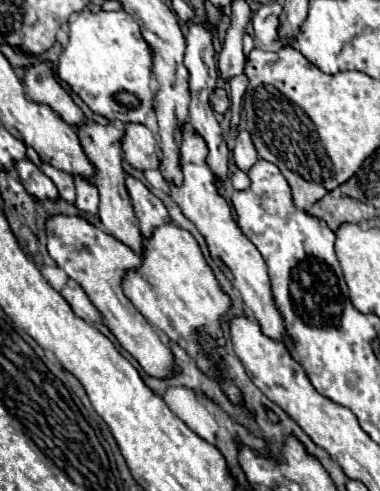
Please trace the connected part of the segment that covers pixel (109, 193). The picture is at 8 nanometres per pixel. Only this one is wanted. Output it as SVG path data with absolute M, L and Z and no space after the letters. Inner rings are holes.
M87 122L87 126L83 126L83 130L77 130L79 134L79 140L83 142L83 150L85 154L91 158L91 162L95 162L95 186L99 188L99 198L101 198L101 204L99 204L99 218L101 218L101 224L105 226L105 232L111 234L113 238L117 238L119 242L123 242L125 246L129 246L137 256L143 256L143 250L145 250L145 238L139 230L139 222L135 218L135 210L133 210L133 202L131 202L131 196L125 188L125 172L123 172L123 166L121 166L121 160L123 160L123 148L121 148L121 142L123 142L123 128L121 126L101 126L101 124L93 124L93 122Z

